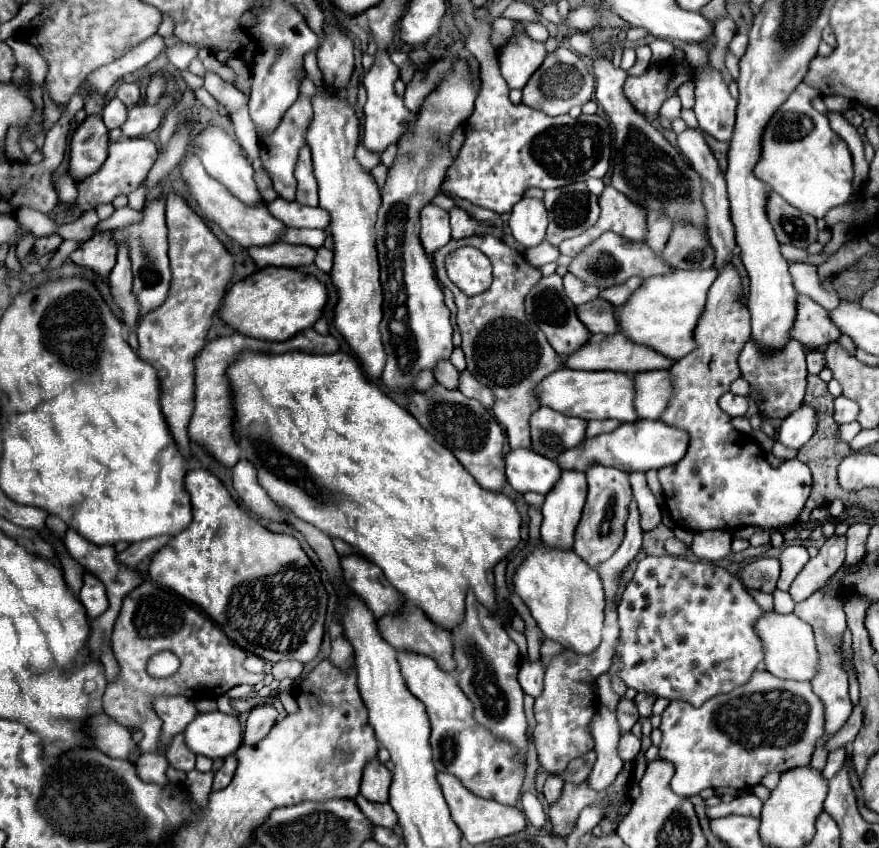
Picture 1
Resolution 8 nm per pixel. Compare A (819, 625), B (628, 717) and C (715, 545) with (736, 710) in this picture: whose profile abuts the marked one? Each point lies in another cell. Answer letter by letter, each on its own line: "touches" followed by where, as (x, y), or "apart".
A: touches (822, 703)
B: apart
C: apart

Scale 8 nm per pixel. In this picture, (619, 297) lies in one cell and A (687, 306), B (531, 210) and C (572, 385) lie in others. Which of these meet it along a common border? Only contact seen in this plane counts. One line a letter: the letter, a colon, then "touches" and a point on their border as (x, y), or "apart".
A: touches (631, 294)
B: apart
C: apart

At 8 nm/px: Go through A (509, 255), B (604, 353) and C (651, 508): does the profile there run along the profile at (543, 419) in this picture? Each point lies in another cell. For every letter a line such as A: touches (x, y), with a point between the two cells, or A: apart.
A: touches (529, 425)
B: apart
C: apart

